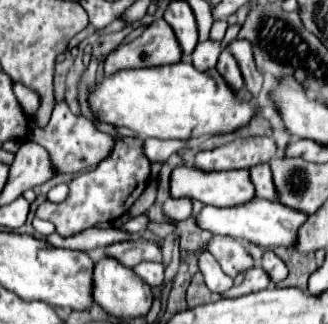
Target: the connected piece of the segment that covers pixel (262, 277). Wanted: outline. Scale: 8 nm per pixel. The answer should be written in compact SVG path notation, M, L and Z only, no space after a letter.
M254 265L248 273L246 273L246 279L242 285L238 287L232 287L230 291L222 293L222 297L242 297L246 293L254 293L254 291L262 291L262 289L268 289L270 287L270 275L260 267L260 265Z

